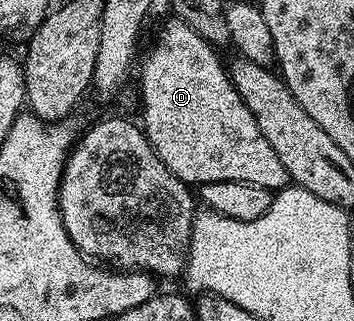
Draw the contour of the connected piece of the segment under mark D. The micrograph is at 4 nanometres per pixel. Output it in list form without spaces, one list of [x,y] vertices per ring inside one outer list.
[[[176,18],[161,28],[157,41],[149,48],[145,61],[141,64],[141,118],[146,138],[164,166],[190,186],[200,186],[207,182],[251,182],[280,190],[290,183],[279,154],[271,150],[271,142],[263,138],[263,130],[255,126],[251,110],[239,98],[226,65],[216,56],[214,45],[207,43],[190,26]]]

